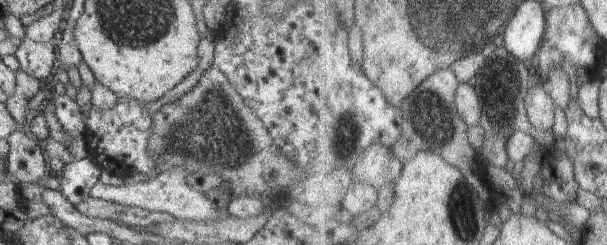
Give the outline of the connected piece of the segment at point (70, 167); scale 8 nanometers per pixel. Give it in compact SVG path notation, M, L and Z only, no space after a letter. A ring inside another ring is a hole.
M89 156L74 160L63 169L59 178L60 191L74 206L89 198L89 191L100 180L103 170L100 164Z

